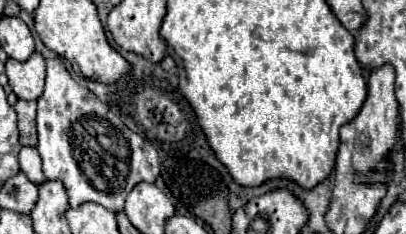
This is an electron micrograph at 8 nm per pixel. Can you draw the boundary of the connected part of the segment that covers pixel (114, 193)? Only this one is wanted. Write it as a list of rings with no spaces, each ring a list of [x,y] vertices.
[[[60,57],[46,59],[46,85],[38,99],[36,131],[36,149],[44,163],[44,175],[46,179],[60,179],[64,183],[72,207],[94,201],[118,213],[136,183],[154,183],[160,175],[160,157],[152,143],[130,131],[106,103],[78,85]]]

